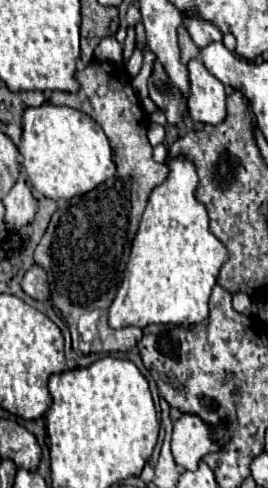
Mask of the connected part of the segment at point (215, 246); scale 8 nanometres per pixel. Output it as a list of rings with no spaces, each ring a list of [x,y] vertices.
[[[178,157],[178,161],[170,163],[168,179],[152,189],[148,197],[148,205],[140,219],[140,227],[132,241],[132,251],[124,271],[122,285],[112,305],[108,307],[108,325],[112,329],[122,329],[128,325],[146,327],[152,323],[196,325],[208,317],[210,291],[216,285],[220,267],[228,259],[228,251],[208,229],[206,207],[194,197],[196,185],[198,185],[198,175],[194,165],[186,157]]]

